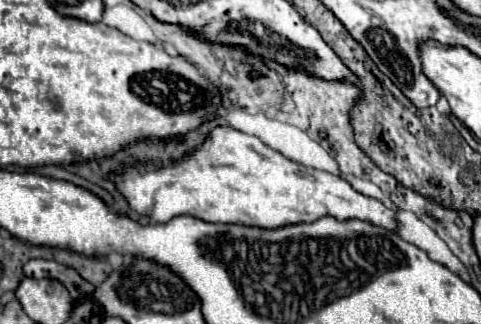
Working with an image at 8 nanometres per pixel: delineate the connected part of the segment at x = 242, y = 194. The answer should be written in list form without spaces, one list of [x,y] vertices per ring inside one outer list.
[[[216,127],[198,151],[194,151],[190,157],[184,157],[176,165],[148,173],[140,173],[138,169],[126,169],[120,175],[112,175],[112,179],[122,195],[128,199],[130,207],[138,211],[142,219],[152,217],[158,223],[166,223],[178,215],[192,215],[208,223],[240,223],[260,229],[278,229],[282,225],[316,221],[318,217],[330,215],[338,221],[360,219],[396,231],[396,211],[388,209],[382,201],[358,193],[346,179],[338,175],[298,165],[296,161],[290,161],[288,157],[282,157],[278,151],[264,145],[258,137],[246,135],[232,127]]]

